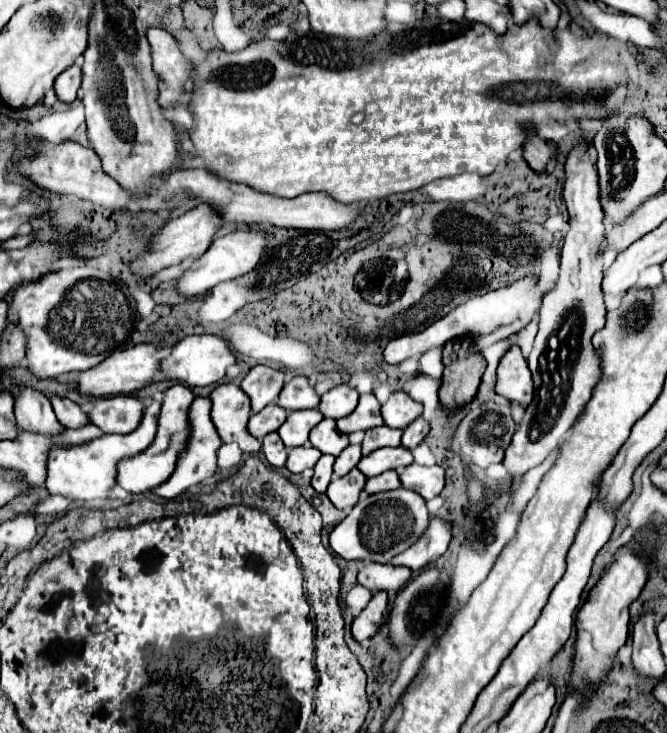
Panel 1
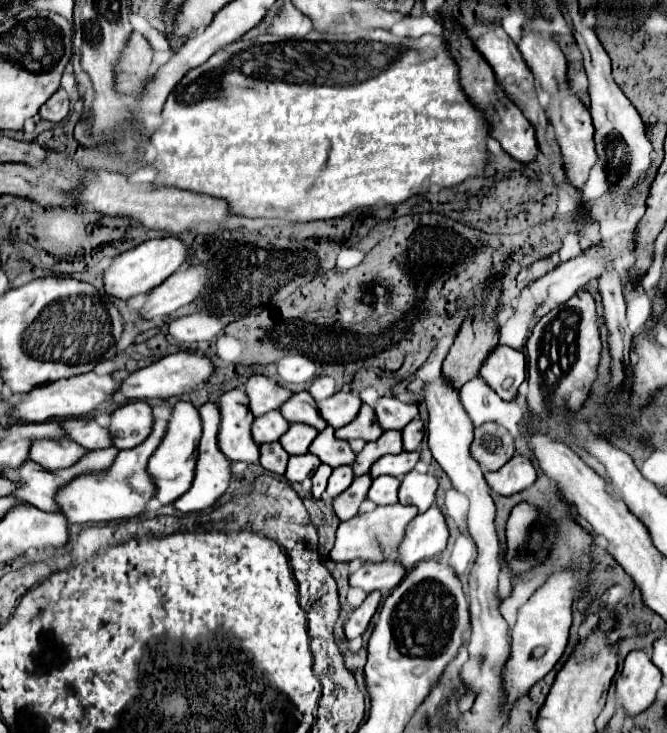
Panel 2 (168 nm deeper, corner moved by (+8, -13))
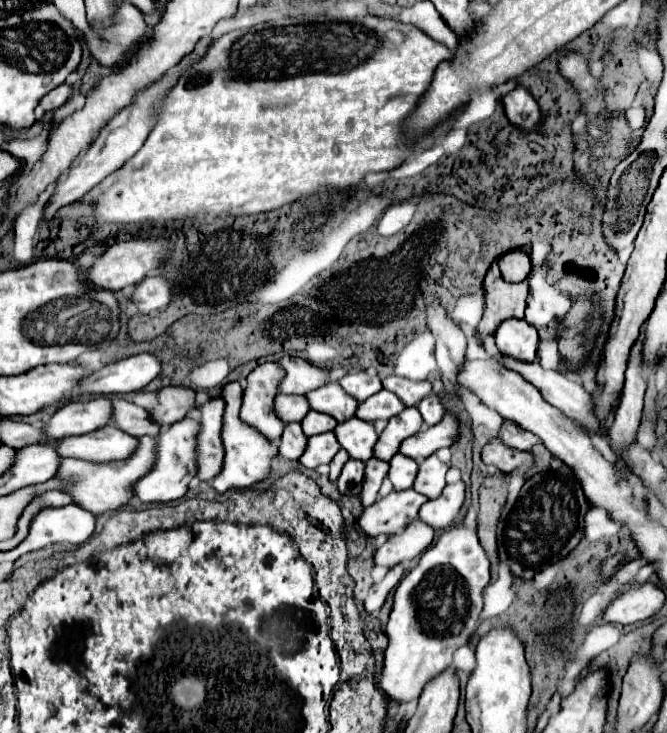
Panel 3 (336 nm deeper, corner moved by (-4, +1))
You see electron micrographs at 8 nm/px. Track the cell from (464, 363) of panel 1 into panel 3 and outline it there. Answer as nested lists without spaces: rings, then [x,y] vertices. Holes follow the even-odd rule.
[[[493,262],[485,276],[483,290],[485,290],[485,312],[475,330],[475,336],[479,342],[491,336],[503,320],[523,318],[525,296],[527,296],[529,284],[527,280],[517,282],[517,284],[505,282],[499,274],[497,262]]]

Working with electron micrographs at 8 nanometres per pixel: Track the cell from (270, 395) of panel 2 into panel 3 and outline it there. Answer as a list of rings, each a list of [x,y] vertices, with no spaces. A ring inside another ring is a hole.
[[[283,356],[279,366],[285,370],[285,376],[279,384],[281,394],[307,394],[329,382],[327,370],[311,366],[309,362],[295,356]]]

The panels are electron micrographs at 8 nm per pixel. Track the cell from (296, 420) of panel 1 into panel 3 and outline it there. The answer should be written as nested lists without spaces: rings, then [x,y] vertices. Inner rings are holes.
[[[309,410],[307,416],[301,420],[301,428],[303,428],[303,434],[305,436],[315,436],[315,434],[323,434],[323,432],[329,432],[337,426],[337,420],[329,414],[323,414],[323,412],[315,412],[315,410]]]

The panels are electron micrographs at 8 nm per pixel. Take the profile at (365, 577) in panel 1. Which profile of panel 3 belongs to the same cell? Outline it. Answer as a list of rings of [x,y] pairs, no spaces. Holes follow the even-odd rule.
[[[421,520],[411,522],[401,534],[391,536],[373,556],[377,566],[387,566],[393,568],[403,562],[411,562],[417,558],[421,552],[429,548],[433,542],[433,528],[425,526]]]

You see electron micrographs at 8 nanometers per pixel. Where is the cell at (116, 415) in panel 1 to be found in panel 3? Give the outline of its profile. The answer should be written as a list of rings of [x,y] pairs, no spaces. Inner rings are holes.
[[[161,388],[157,394],[157,406],[149,410],[153,422],[157,422],[161,428],[171,426],[187,416],[189,408],[195,406],[195,392],[189,388]]]

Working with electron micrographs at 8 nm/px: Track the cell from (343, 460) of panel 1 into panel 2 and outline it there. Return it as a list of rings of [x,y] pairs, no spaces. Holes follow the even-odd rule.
[[[351,466],[345,468],[335,468],[331,478],[329,478],[329,486],[327,486],[321,499],[324,501],[333,500],[335,496],[339,496],[341,492],[345,492],[353,482],[353,472]]]

